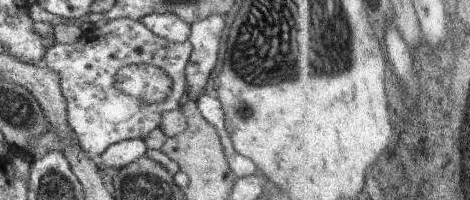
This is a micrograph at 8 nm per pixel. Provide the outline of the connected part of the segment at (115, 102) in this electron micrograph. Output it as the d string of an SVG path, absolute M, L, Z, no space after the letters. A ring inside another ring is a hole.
M119 18L109 20L102 26L85 31L80 41L72 44L55 42L46 51L42 64L56 71L60 77L68 123L68 129L62 131L71 132L77 147L91 158L89 160L101 156L111 144L125 140L144 140L153 129L160 127L165 112L181 109L179 103L188 87L186 65L192 52L189 40L170 42L147 29L142 20ZM137 64L151 64L167 72L172 88L162 102L140 102L114 86L117 73L122 67Z

